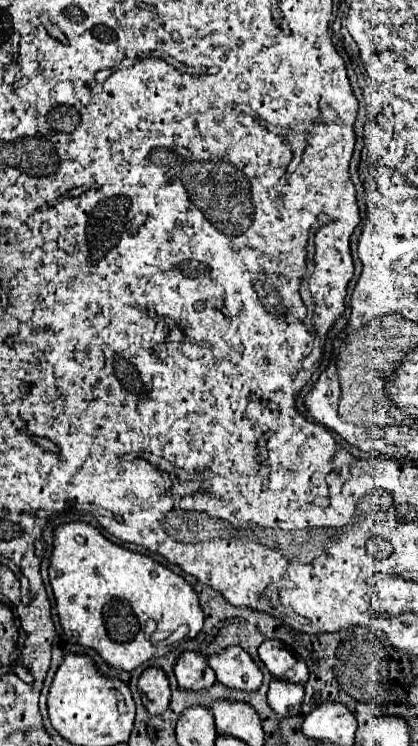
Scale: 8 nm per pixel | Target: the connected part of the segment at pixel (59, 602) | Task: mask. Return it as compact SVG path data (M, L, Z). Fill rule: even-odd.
M67 522L55 526L49 580L65 636L69 640L77 640L79 644L97 650L105 662L121 670L133 670L149 658L163 654L157 650L157 644L167 640L181 624L189 626L191 638L197 636L203 628L203 610L199 608L199 598L183 576L175 574L171 568L151 560L145 554L109 542L89 522ZM147 620L153 620L157 626L151 636L145 636Z

